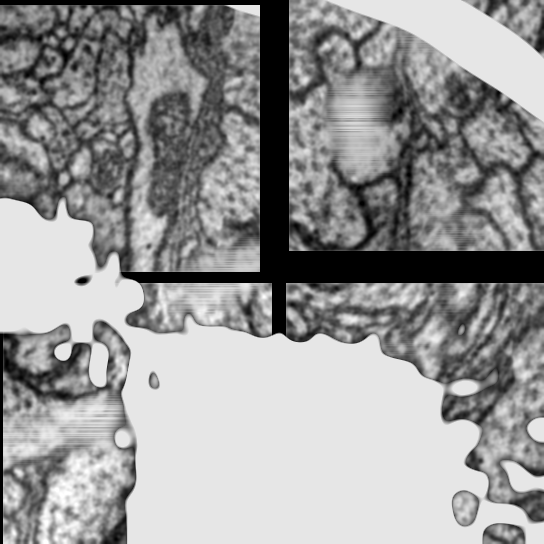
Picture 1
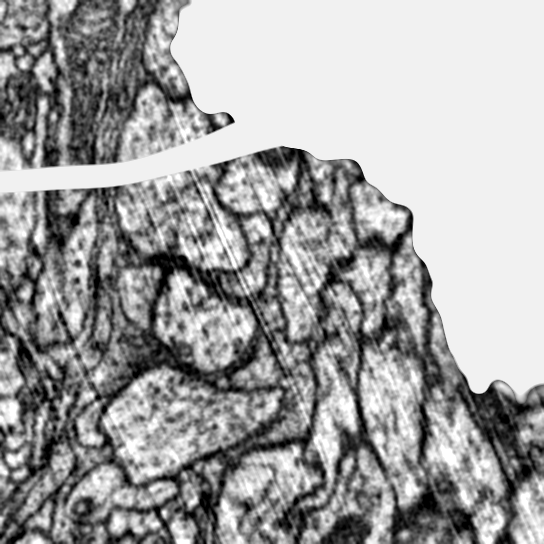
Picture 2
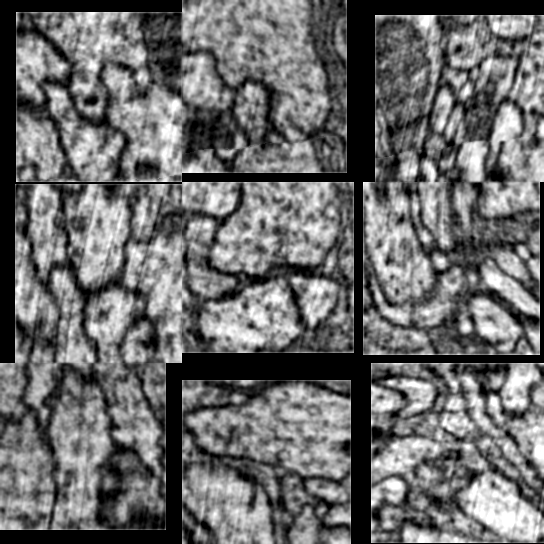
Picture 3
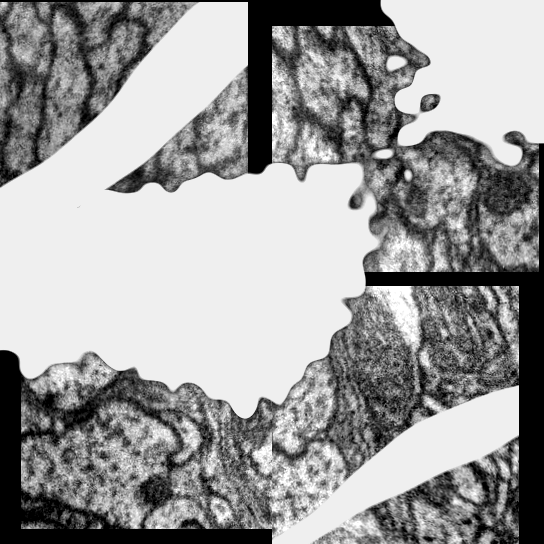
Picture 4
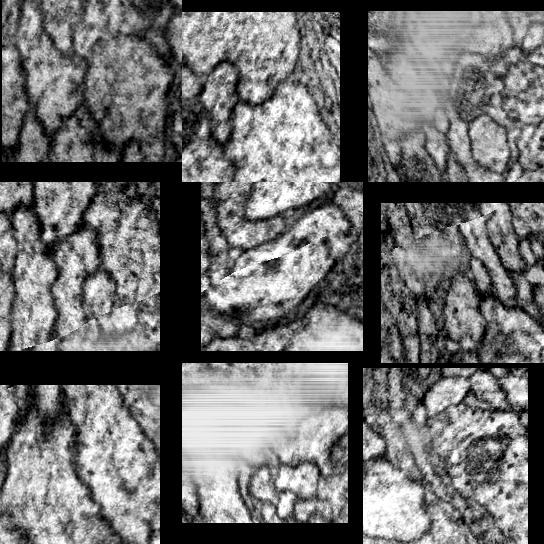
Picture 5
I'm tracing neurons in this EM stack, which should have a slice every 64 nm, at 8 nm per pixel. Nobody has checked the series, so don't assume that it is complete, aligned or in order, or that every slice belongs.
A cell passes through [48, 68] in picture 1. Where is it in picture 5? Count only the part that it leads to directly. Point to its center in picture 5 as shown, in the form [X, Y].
[534, 37]

